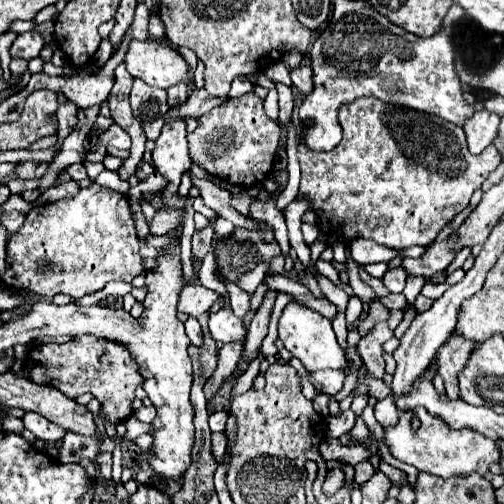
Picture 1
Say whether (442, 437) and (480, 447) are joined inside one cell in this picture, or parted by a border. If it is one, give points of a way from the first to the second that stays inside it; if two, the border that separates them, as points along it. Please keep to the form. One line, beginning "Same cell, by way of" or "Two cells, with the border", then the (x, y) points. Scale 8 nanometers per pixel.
Same cell, by way of (461, 442)

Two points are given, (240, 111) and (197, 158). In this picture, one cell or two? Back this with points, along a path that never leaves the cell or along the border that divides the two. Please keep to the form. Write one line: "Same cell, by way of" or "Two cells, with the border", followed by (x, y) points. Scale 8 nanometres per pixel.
Same cell, by way of (237, 115)

